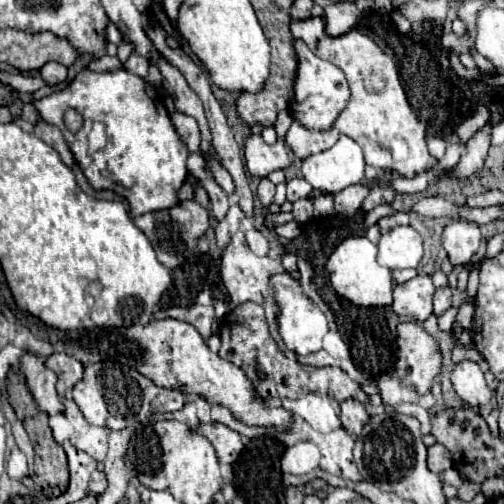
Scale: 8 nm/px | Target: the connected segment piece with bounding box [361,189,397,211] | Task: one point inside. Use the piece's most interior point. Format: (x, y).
(378, 196)

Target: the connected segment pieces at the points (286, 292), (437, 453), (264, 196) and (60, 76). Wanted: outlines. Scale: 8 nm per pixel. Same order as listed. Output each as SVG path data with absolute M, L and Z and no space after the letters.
M281 271L281 273L273 273L269 277L269 287L275 293L275 303L279 307L277 313L277 331L285 343L285 347L295 353L297 357L305 357L311 355L315 351L321 349L321 339L325 337L325 333L329 331L327 325L327 317L325 313L313 305L313 301L303 293L303 287L299 283L297 277L293 277L289 271Z
M439 443L427 447L427 467L429 467L433 473L443 473L443 471L451 469L453 463L451 463L449 451L447 451L443 445L439 445Z
M261 179L259 183L259 189L257 189L257 195L261 199L261 203L265 207L269 207L273 203L273 195L275 195L275 185L269 181L269 179Z
M51 61L51 63L47 63L47 65L41 67L41 77L43 77L43 81L47 85L57 85L57 83L61 83L61 81L67 79L67 67L63 67L61 63Z

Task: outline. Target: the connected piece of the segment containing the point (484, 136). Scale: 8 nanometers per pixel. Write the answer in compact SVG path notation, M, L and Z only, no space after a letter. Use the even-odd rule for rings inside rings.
M487 123L479 133L475 133L475 137L465 145L465 151L461 155L461 161L457 167L453 167L451 171L447 171L447 175L451 177L471 177L475 171L479 171L483 167L487 149L489 149L489 125Z

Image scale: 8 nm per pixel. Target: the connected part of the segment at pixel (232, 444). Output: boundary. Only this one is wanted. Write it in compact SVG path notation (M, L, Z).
M221 423L203 425L197 429L197 433L201 433L203 437L207 437L211 441L221 463L235 463L239 459L239 455L243 451L243 441L241 441L239 433L231 431L229 427L221 425Z

